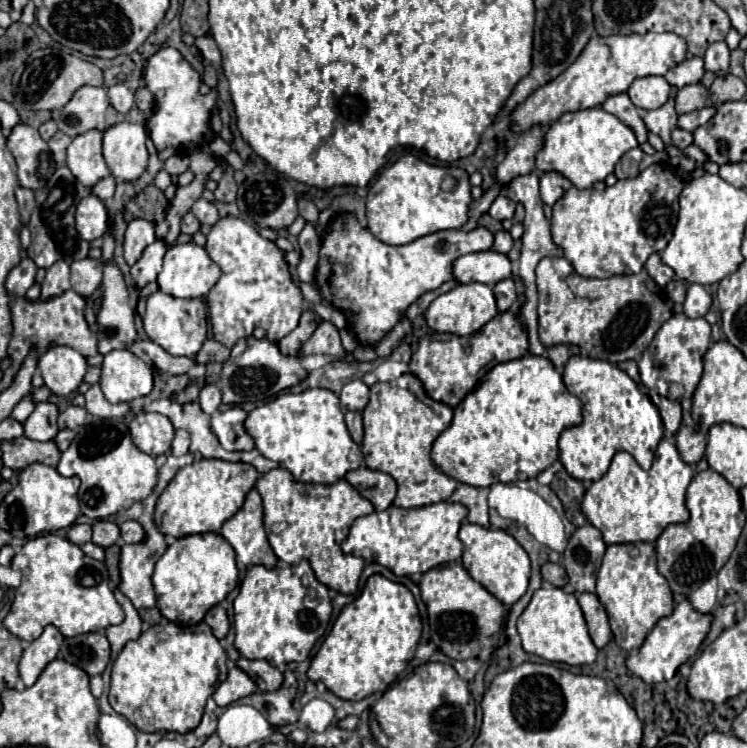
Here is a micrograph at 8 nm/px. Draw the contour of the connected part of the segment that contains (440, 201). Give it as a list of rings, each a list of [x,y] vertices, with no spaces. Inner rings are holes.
[[[405,154],[395,164],[385,168],[371,184],[367,194],[367,222],[371,234],[381,242],[401,246],[439,230],[461,228],[467,222],[469,204],[471,186],[465,170],[429,166],[419,158]]]

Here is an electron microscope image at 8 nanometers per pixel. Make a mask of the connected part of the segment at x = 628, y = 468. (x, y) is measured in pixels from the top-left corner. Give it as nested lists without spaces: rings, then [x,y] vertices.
[[[667,440],[659,442],[649,470],[639,468],[631,454],[617,452],[607,474],[587,488],[581,510],[589,524],[603,534],[605,544],[655,542],[669,524],[683,524],[689,520],[685,490],[691,478],[693,468],[681,460],[675,444]]]

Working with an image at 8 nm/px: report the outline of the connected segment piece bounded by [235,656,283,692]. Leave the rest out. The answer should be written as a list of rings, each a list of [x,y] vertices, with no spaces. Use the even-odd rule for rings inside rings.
[[[241,656],[235,664],[261,688],[261,692],[273,692],[283,682],[283,674],[265,660],[247,660]]]

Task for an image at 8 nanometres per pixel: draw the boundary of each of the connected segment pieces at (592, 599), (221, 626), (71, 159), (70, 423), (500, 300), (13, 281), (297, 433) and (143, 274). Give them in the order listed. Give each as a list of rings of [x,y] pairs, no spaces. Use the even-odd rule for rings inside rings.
[[[577,594],[579,606],[585,614],[585,622],[589,628],[589,636],[597,648],[603,648],[611,640],[611,630],[609,630],[609,620],[607,612],[601,606],[597,594]]]
[[[213,532],[177,538],[157,560],[153,572],[157,608],[161,610],[161,614],[169,622],[185,626],[193,626],[205,620],[211,626],[215,638],[219,640],[227,636],[229,618],[227,612],[215,604],[223,602],[227,594],[237,586],[237,582],[239,582],[239,572],[235,564],[235,552],[223,536]]]
[[[85,132],[75,136],[67,148],[67,168],[85,186],[93,188],[99,180],[109,176],[109,168],[101,154],[101,132]]]
[[[67,406],[65,410],[59,412],[57,426],[59,426],[59,430],[63,430],[63,428],[77,428],[77,426],[81,426],[85,422],[85,416],[87,416],[85,408],[81,408],[81,406]]]
[[[511,278],[497,282],[493,292],[495,292],[495,300],[497,300],[499,310],[509,310],[511,304],[517,300],[517,288],[515,288],[515,282]]]
[[[21,260],[7,276],[5,288],[11,296],[23,298],[25,292],[35,284],[35,274],[37,274],[37,266],[33,264],[33,260]]]
[[[315,388],[299,394],[285,392],[273,402],[255,408],[247,416],[245,428],[249,436],[253,436],[255,448],[267,460],[289,470],[297,482],[335,484],[347,472],[357,470],[363,464],[363,454],[345,426],[339,398],[331,390]]]
[[[155,240],[153,244],[149,244],[141,256],[141,260],[137,260],[137,264],[131,266],[131,276],[129,276],[129,286],[133,288],[143,288],[149,282],[157,280],[157,274],[161,272],[161,264],[163,264],[163,256],[167,252],[167,244],[163,240]]]

